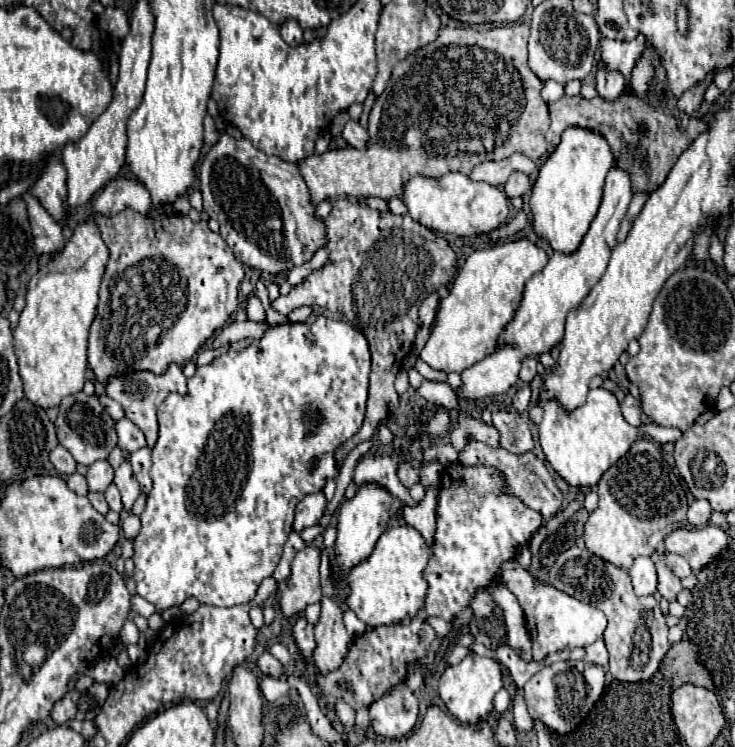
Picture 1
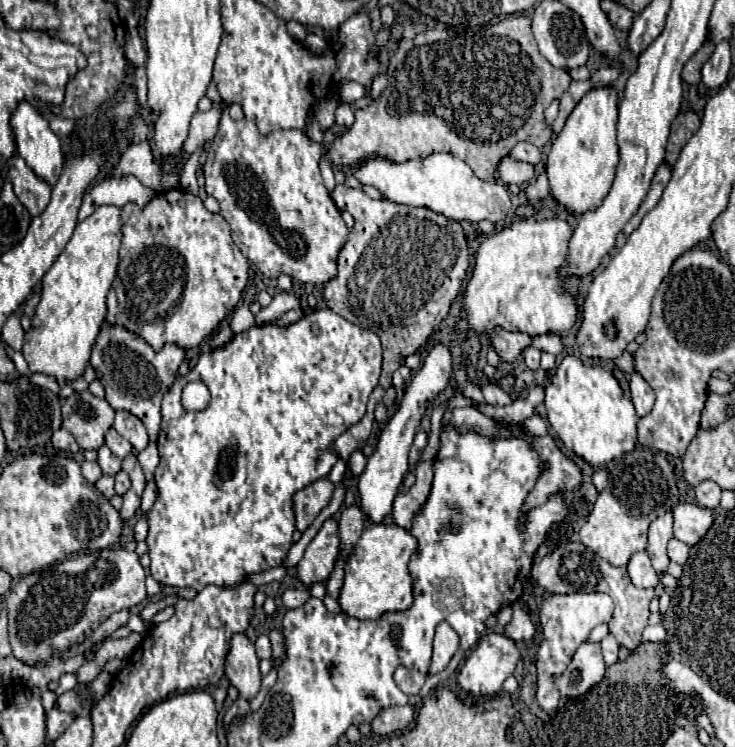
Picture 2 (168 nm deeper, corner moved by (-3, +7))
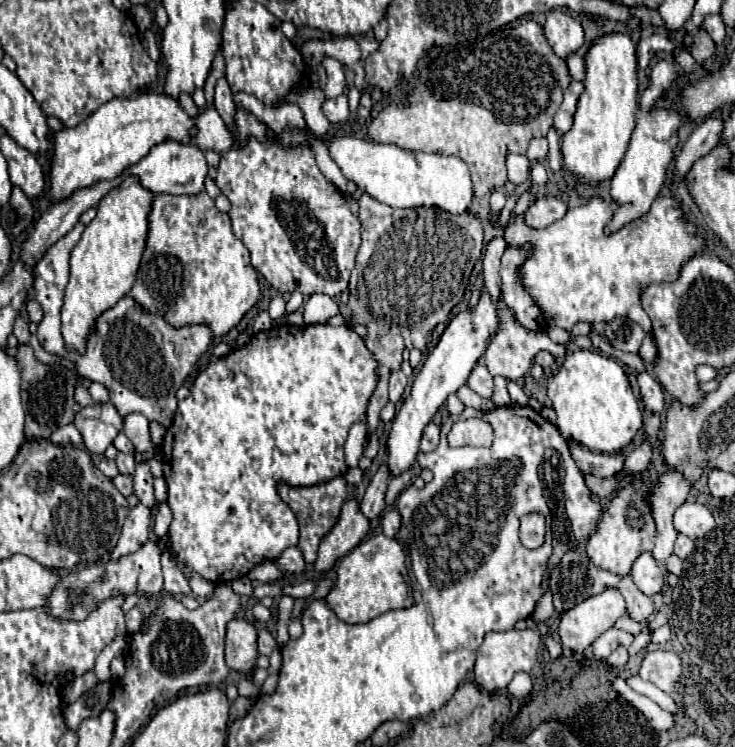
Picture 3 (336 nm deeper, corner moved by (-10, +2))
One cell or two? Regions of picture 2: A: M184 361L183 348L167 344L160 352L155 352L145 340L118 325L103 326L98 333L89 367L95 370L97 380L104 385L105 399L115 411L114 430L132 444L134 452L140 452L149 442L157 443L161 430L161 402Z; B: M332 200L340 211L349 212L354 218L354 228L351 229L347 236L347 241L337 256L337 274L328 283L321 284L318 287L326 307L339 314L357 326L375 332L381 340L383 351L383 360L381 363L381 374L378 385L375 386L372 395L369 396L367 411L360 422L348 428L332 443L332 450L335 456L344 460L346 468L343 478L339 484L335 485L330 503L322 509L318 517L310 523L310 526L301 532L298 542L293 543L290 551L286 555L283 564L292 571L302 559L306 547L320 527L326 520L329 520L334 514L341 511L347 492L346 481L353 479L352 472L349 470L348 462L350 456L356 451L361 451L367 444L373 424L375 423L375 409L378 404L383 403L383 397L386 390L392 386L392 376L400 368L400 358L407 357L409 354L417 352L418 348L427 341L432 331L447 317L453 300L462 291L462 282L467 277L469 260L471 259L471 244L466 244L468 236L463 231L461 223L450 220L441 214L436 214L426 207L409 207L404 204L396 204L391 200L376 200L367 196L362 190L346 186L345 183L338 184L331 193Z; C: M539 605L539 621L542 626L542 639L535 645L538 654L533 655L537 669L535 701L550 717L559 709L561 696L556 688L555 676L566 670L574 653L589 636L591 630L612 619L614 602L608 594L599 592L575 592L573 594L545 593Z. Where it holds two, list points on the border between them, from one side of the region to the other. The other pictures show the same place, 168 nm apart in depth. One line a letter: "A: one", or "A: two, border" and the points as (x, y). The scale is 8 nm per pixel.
A: two, border (115, 411), (124, 410), (135, 415), (145, 427), (149, 441)
B: one
C: one

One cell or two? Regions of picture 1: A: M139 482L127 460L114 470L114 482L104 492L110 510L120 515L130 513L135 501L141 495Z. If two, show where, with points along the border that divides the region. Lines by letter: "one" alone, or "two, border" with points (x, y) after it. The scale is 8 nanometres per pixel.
A: two, border (114, 482), (119, 492), (124, 512)

